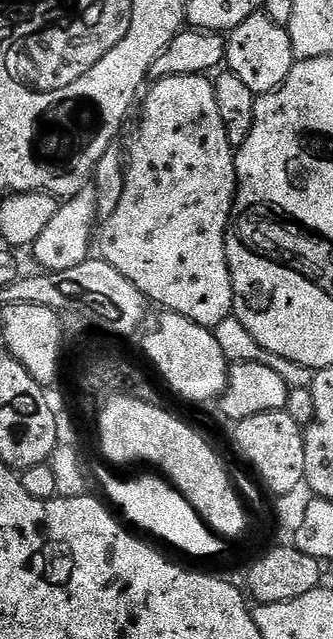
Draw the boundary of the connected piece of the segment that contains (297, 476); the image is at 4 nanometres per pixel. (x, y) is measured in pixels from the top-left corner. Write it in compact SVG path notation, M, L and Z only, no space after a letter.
M272 411L247 417L233 428L233 443L237 451L257 470L259 478L276 498L290 493L292 489L305 481L305 432L288 413Z

